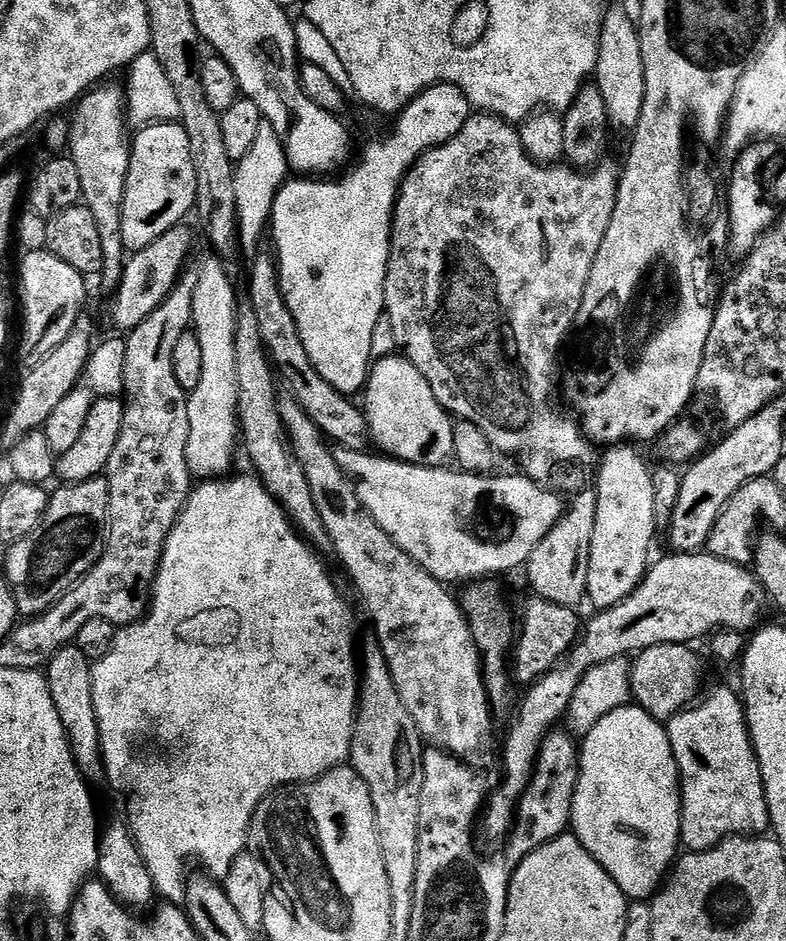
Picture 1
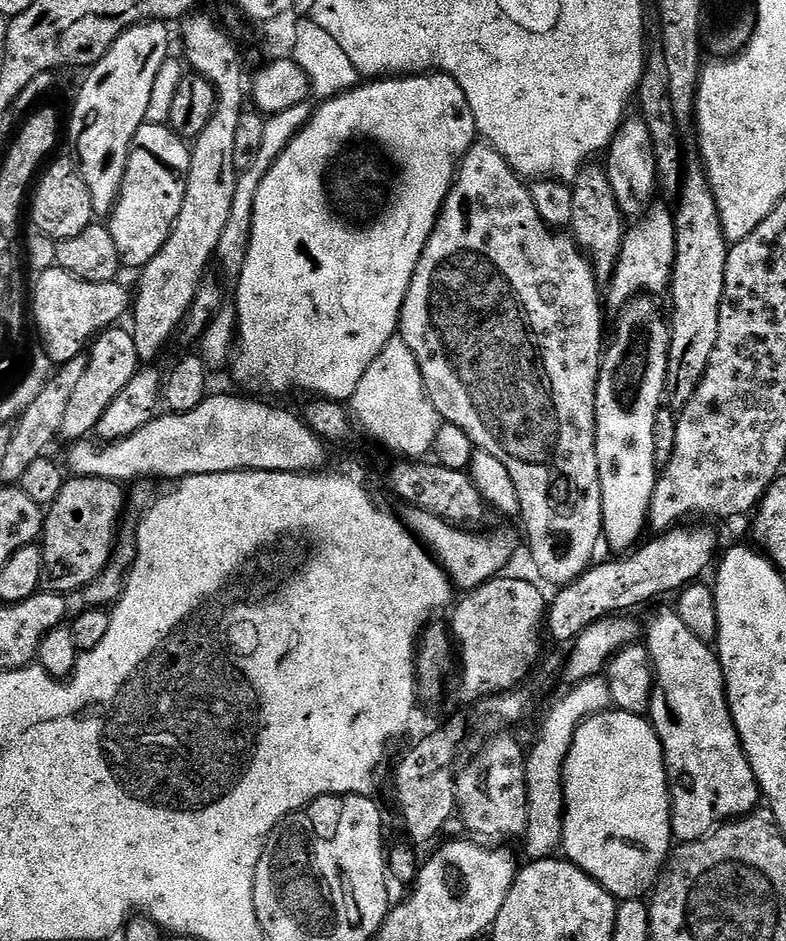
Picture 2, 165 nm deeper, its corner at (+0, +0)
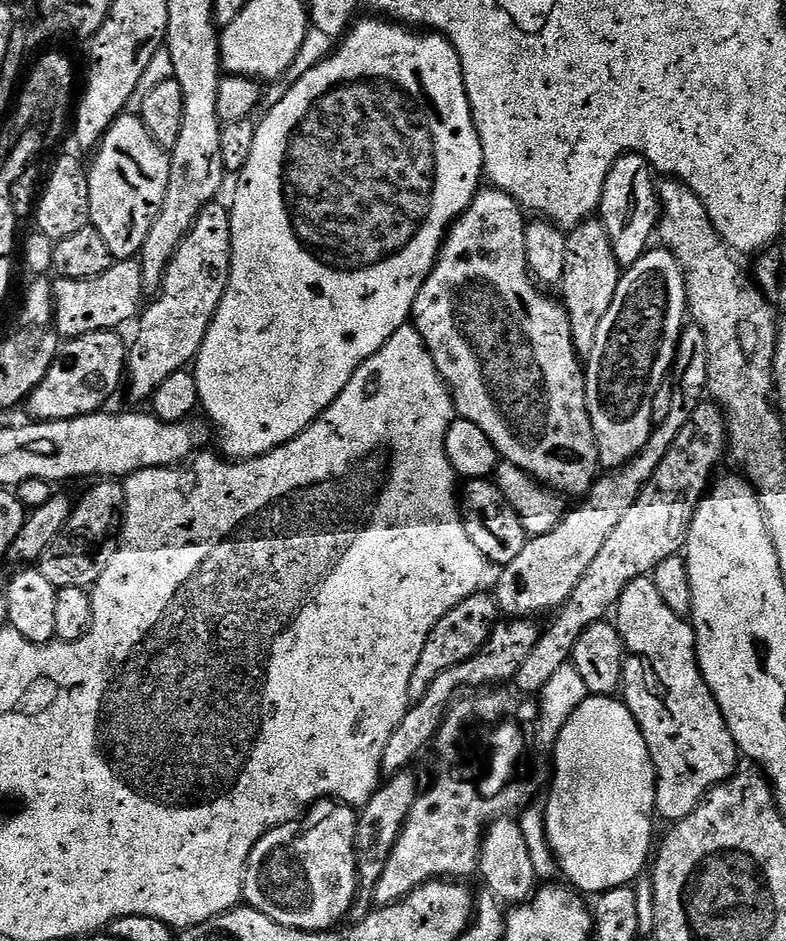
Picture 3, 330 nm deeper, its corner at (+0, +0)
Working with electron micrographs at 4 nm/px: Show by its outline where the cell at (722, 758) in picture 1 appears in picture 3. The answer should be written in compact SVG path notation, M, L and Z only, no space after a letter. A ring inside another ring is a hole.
M648 576L626 586L614 609L614 623L620 630L626 649L622 699L631 710L640 733L644 735L648 753L656 768L657 813L661 817L664 815L668 822L685 820L712 789L732 779L737 771L738 757L736 743L726 726L722 710L708 689L704 675L700 673L700 663L696 660L696 630L685 617L674 614L674 610L662 602L655 579Z

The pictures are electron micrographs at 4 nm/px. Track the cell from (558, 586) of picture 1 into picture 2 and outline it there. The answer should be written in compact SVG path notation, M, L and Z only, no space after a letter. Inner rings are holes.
M476 142L460 157L460 163L456 169L456 175L453 179L451 188L448 189L448 196L444 199L444 204L440 207L440 213L436 217L436 224L431 228L428 240L423 245L420 256L417 258L415 268L408 288L405 290L404 300L401 302L400 310L400 327L398 336L404 340L405 348L410 350L410 354L414 354L414 358L418 362L418 370L422 374L422 382L424 389L428 391L428 397L434 407L436 407L436 415L441 421L456 424L468 435L476 448L482 450L490 450L490 454L494 454L494 458L498 458L498 462L502 462L502 466L506 466L510 478L514 482L514 490L518 490L518 502L520 503L519 519L524 520L524 536L528 539L528 556L532 559L532 564L545 576L548 580L553 580L556 586L563 586L572 580L577 580L582 573L593 563L592 555L596 552L596 543L601 543L602 533L604 530L604 519L602 518L602 486L598 478L598 454L596 453L596 383L600 377L600 357L602 355L602 345L606 340L606 330L603 326L604 316L600 313L600 300L602 304L602 292L598 287L596 273L588 259L584 255L579 244L571 235L565 234L560 230L553 230L543 220L542 215L535 209L534 202L529 199L529 185L525 183L519 172L515 172L510 166L510 162L506 162L506 158L502 158L502 154L498 154L498 150L493 148L487 142Z

